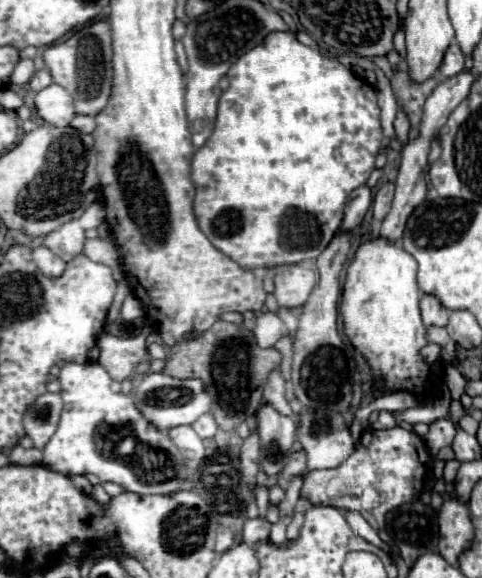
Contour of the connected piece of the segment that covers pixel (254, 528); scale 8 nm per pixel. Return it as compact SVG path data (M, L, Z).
M259 518L247 520L243 526L241 542L247 546L257 546L259 542L265 542L269 538L269 530L271 530L271 524L265 520L259 520Z

